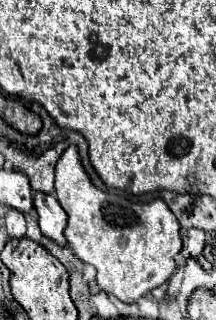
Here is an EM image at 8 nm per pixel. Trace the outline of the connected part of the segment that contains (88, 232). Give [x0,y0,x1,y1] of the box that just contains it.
[56,146,182,304]

